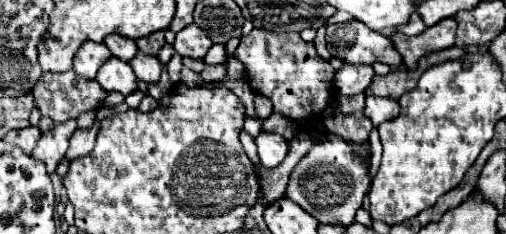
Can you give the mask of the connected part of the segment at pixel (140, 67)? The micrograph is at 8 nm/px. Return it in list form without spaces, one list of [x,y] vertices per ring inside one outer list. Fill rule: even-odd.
[[[138,52],[138,56],[134,56],[134,60],[130,60],[130,66],[134,68],[136,78],[146,84],[158,82],[160,72],[162,72],[162,62],[156,56],[148,56],[144,52]]]

